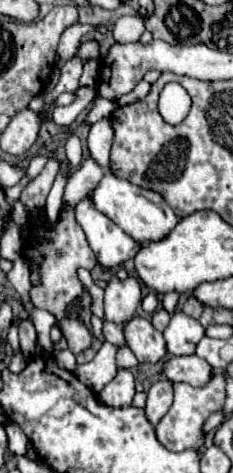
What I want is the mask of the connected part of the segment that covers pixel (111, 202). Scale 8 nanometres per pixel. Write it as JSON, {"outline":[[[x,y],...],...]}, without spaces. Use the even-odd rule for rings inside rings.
{"outline":[[[107,172],[99,180],[99,184],[93,188],[93,192],[89,196],[91,196],[93,206],[101,214],[105,214],[117,226],[121,226],[139,244],[145,244],[149,240],[161,240],[161,236],[165,236],[165,232],[169,232],[169,228],[175,228],[175,224],[179,220],[175,216],[175,212],[169,208],[169,204],[165,204],[165,200],[157,192],[137,188],[135,184],[115,176],[111,172]]]}

